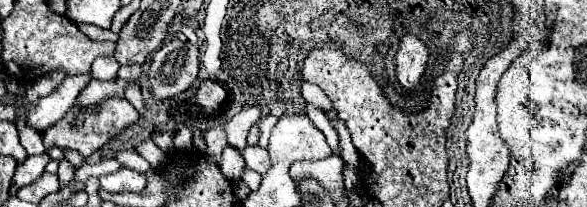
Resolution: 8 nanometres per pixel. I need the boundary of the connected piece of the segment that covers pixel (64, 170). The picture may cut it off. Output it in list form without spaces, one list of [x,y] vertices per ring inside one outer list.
[[[68,159],[60,161],[60,165],[58,165],[58,179],[60,179],[60,191],[64,187],[68,187],[70,181],[74,179],[74,167],[72,167],[72,163]]]

